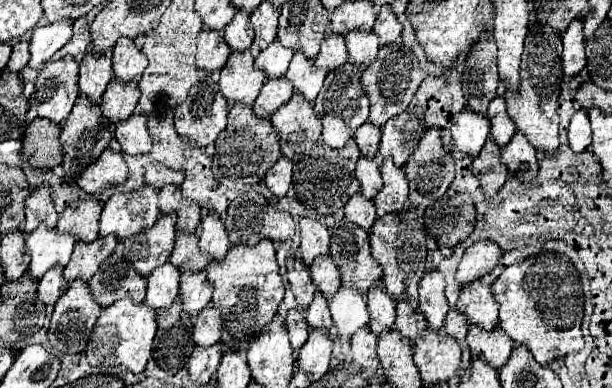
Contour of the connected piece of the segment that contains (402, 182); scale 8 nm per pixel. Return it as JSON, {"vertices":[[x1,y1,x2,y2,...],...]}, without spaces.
{"vertices":[[386,158,382,162,382,180,384,180,384,188,374,198,378,216,402,210,408,198,408,178,404,174,404,168,394,166,392,158]]}

